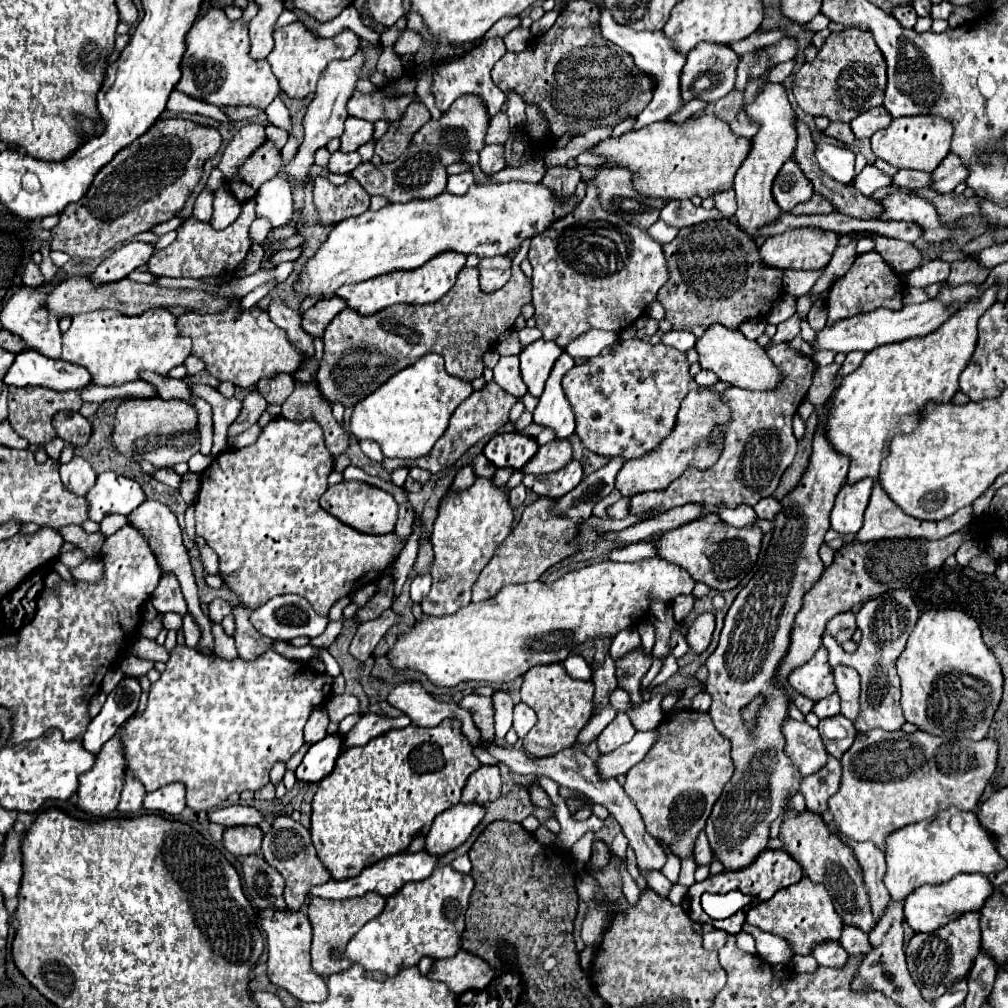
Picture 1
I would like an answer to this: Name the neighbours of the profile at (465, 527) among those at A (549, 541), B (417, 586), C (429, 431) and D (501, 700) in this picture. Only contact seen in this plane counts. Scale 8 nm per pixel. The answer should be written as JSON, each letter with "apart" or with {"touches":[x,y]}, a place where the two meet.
{"A":{"touches":[489,560]},"B":{"touches":[429,590]},"C":"apart","D":"apart"}

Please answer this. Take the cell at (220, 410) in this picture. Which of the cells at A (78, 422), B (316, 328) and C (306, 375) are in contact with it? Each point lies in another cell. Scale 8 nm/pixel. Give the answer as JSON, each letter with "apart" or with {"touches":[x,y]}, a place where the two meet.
{"A":"apart","B":"apart","C":"apart"}

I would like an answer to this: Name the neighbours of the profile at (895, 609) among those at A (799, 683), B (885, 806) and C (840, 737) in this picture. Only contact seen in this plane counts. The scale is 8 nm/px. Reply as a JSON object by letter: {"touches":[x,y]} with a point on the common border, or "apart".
{"A":{"touches":[827,656]},"B":{"touches":[880,728]},"C":{"touches":[854,727]}}

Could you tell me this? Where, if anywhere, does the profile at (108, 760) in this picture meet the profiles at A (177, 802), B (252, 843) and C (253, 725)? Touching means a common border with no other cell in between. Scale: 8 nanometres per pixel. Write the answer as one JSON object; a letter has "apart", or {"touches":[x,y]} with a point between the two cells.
{"A":"apart","B":"apart","C":{"touches":[123,750]}}

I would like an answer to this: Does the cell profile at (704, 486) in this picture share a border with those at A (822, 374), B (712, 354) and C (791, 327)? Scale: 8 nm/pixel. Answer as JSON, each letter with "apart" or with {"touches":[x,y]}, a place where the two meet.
{"A":{"touches":[811,382]},"B":{"touches":[764,389]},"C":{"touches":[776,343]}}

